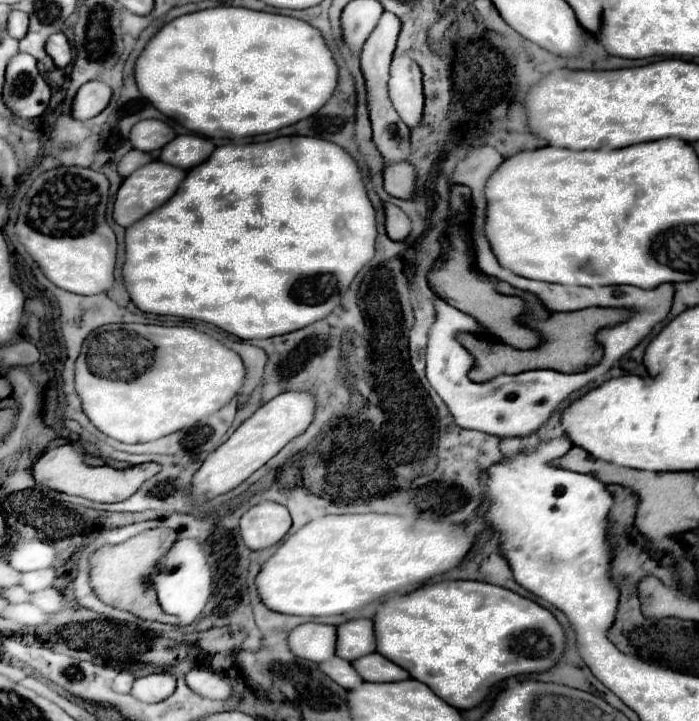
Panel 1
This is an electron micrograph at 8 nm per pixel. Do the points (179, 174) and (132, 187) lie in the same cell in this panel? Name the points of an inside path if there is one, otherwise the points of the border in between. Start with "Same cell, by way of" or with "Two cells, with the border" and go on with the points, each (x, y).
Same cell, by way of (163, 182), (133, 186)

